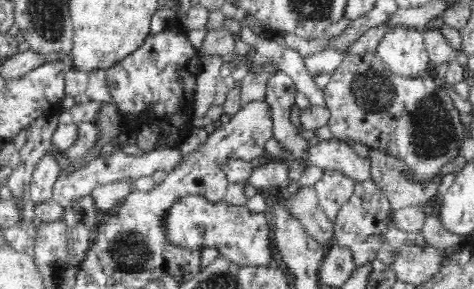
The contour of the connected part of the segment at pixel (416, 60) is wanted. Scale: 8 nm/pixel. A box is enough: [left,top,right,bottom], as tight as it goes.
[381,25,432,76]

